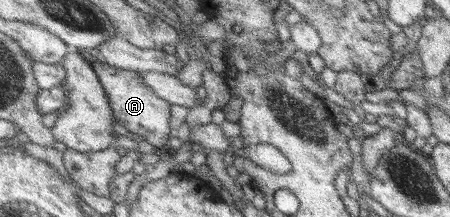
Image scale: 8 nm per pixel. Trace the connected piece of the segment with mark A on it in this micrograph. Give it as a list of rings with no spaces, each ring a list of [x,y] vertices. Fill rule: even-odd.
[[[101,60],[93,62],[93,66],[105,87],[118,123],[131,133],[143,136],[146,143],[151,145],[155,151],[167,150],[169,136],[171,136],[171,103],[163,100],[163,97],[160,97],[138,72],[115,68]]]

